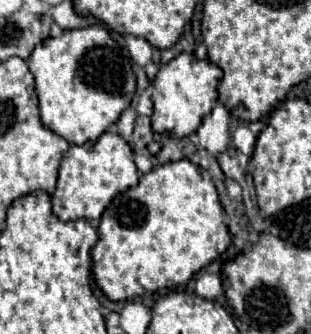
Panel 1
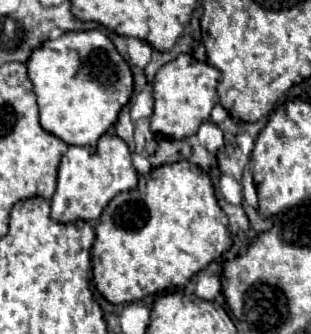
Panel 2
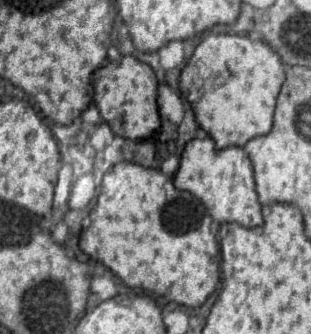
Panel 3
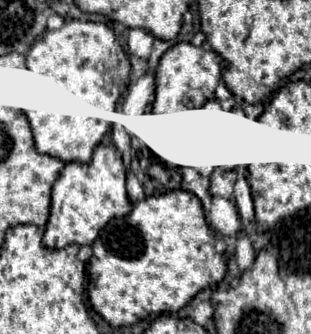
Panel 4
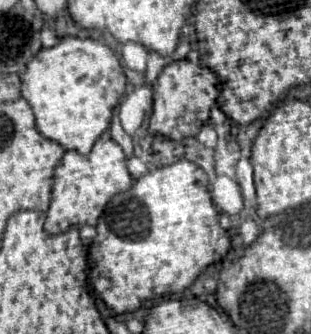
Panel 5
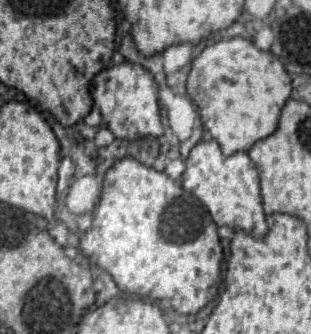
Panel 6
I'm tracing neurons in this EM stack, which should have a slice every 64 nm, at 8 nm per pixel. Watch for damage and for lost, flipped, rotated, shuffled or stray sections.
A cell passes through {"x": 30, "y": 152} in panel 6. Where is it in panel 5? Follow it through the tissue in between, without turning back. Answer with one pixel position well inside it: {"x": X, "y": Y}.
{"x": 295, "y": 155}

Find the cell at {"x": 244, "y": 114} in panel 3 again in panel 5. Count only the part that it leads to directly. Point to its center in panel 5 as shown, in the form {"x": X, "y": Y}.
{"x": 74, "y": 88}

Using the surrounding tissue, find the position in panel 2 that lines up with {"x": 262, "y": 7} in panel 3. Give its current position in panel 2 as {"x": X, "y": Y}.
{"x": 48, "y": 7}

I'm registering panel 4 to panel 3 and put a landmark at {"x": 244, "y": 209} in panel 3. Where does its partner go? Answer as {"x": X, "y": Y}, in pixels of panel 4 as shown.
{"x": 62, "y": 229}

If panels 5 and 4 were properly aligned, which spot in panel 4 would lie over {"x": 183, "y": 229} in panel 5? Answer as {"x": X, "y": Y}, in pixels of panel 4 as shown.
{"x": 178, "y": 254}

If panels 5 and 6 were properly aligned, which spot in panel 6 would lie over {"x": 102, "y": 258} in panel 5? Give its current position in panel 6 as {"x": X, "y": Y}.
{"x": 208, "y": 258}

